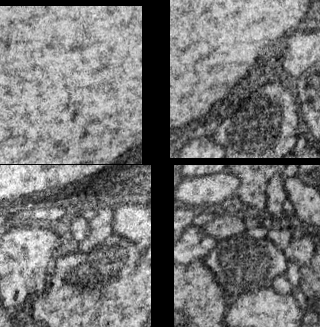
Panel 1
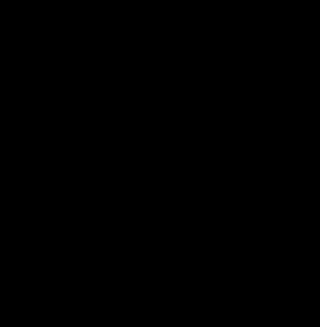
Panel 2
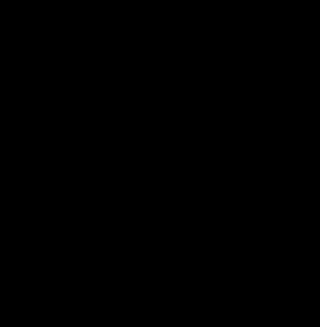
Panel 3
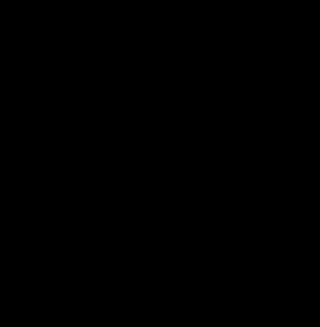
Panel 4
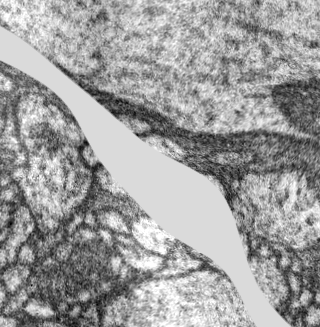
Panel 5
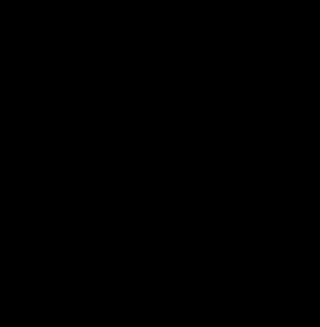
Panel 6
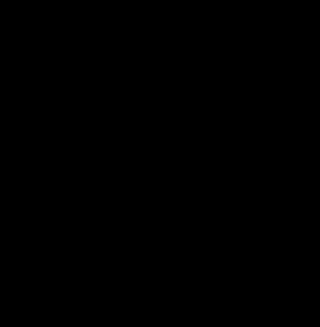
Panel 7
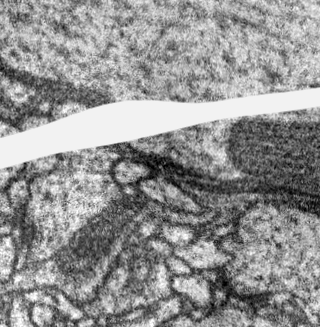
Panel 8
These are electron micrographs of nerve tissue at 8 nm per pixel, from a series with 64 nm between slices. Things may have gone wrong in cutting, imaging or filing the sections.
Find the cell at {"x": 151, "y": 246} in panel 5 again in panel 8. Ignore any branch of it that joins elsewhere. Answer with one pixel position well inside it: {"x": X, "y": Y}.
{"x": 203, "y": 255}

